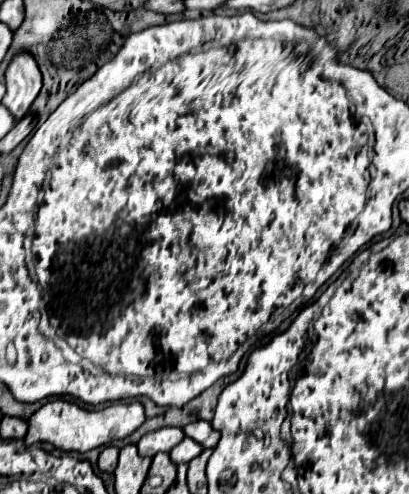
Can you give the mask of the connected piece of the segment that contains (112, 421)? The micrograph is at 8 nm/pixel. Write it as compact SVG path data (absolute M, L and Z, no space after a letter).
M48 402L44 404L38 412L34 412L28 420L30 428L26 434L26 444L36 444L36 442L50 442L62 452L88 452L92 448L110 444L112 440L122 440L130 436L142 422L146 420L144 408L140 402L132 404L112 404L102 410L84 410L74 402Z

